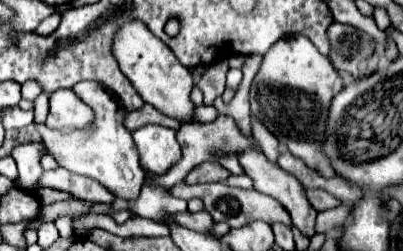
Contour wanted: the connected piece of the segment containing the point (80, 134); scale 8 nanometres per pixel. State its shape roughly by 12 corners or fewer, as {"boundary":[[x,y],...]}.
{"boundary":[[106,87],[72,89],[94,111],[86,129],[34,122],[60,167],[138,199],[138,163],[124,109]]}

